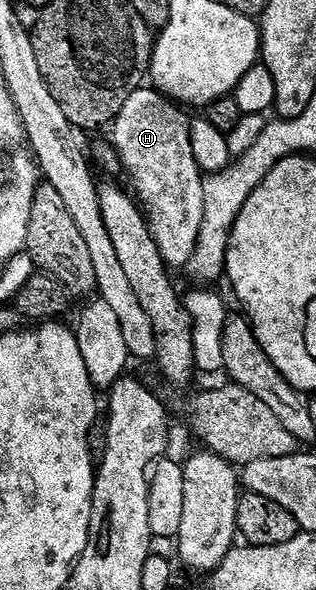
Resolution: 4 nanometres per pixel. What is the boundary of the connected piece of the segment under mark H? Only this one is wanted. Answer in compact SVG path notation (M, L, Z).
M141 88L132 93L126 104L122 104L122 112L118 112L110 127L110 141L120 156L120 165L126 174L128 170L136 185L135 197L146 207L148 227L162 252L164 263L170 268L187 267L190 256L194 256L196 251L198 232L202 232L204 219L205 175L194 160L194 147L190 142L192 122L179 109L183 110L171 97L161 94L159 89Z

